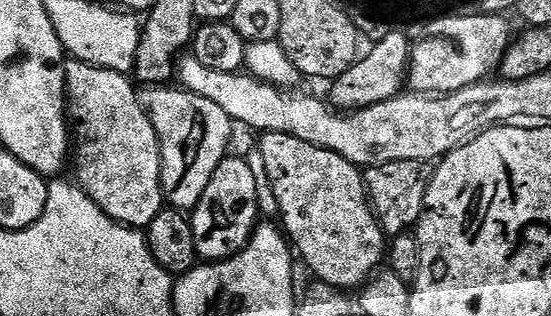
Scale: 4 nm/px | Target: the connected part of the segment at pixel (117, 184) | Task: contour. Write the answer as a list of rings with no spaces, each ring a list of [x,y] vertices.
[[[69,59],[64,65],[68,87],[66,116],[74,141],[75,179],[79,187],[111,220],[144,230],[166,208],[160,177],[160,143],[140,104],[137,85],[128,79],[125,73]]]

